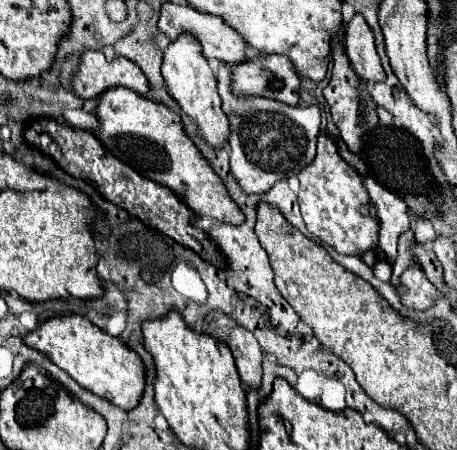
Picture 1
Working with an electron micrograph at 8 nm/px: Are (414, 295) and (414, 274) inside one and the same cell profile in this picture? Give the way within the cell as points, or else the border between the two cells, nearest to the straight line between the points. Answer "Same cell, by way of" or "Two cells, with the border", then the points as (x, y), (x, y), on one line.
Same cell, by way of (416, 285)

